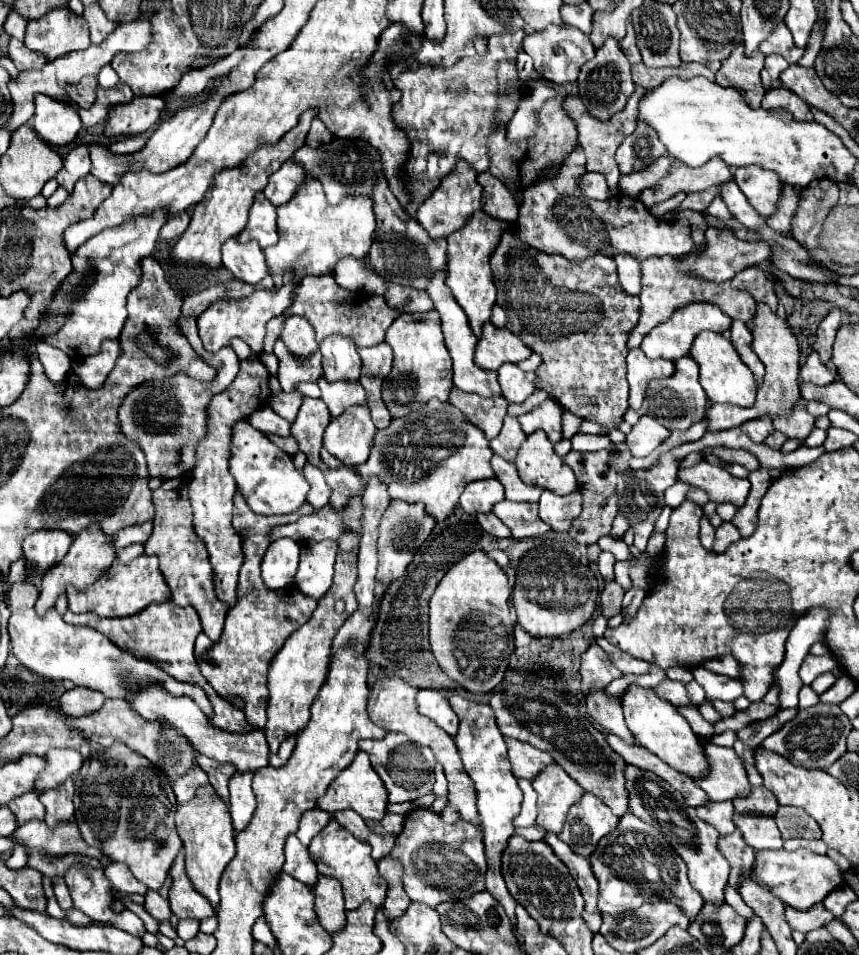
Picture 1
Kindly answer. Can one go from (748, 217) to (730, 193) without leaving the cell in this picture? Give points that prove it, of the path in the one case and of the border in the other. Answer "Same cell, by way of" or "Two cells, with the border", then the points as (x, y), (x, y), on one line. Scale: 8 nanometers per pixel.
Same cell, by way of (743, 206)

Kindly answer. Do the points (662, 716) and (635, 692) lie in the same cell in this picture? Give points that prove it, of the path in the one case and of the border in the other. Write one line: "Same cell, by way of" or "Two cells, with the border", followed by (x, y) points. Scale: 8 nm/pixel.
Same cell, by way of (656, 721)

